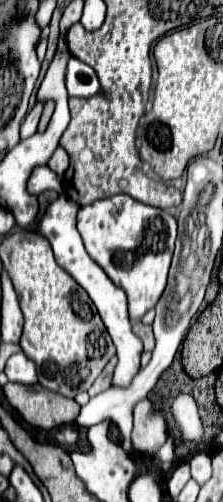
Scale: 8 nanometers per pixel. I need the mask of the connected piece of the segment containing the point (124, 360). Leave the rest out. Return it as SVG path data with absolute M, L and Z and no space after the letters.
M64 194L58 196L58 200L54 200L46 214L42 216L40 224L38 224L38 232L42 236L46 236L52 244L52 250L54 250L54 256L56 256L56 262L88 292L90 300L94 302L94 306L98 308L100 312L100 318L116 346L116 356L118 356L118 364L116 364L116 372L114 372L114 386L126 386L134 376L136 372L140 370L140 354L142 354L142 342L140 338L132 332L132 326L130 326L130 320L128 320L128 306L126 306L126 292L116 286L108 276L106 272L102 272L102 268L98 268L98 264L92 264L86 248L84 248L84 242L82 242L82 236L76 228L76 212L78 212L78 204L68 200Z

